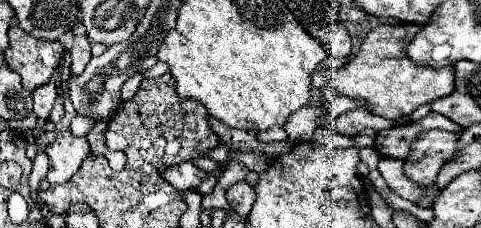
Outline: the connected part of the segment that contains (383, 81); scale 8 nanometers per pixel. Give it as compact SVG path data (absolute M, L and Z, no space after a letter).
M381 24L373 28L365 36L359 54L343 64L337 72L327 74L327 86L351 100L363 100L365 110L387 120L397 120L405 114L411 114L421 104L449 96L455 80L451 66L435 70L419 66L405 56L405 46L411 42L411 38L415 38L417 32L417 24Z

